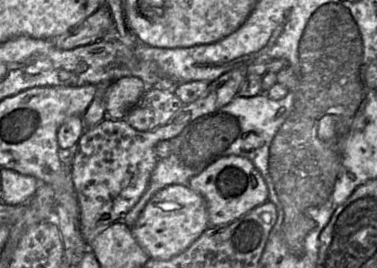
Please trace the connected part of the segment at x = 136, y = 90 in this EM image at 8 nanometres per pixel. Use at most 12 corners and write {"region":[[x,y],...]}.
{"region":[[133,76],[113,81],[106,117],[125,119],[147,89]]}

